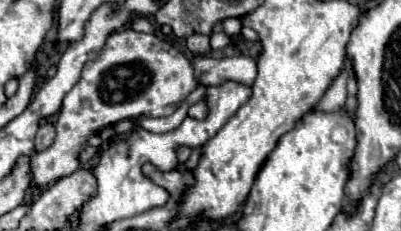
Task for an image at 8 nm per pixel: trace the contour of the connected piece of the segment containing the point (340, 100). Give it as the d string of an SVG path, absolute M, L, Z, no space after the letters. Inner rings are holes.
M340 72L338 78L332 82L332 86L326 90L324 98L316 104L314 110L320 112L338 112L346 102L346 74Z

